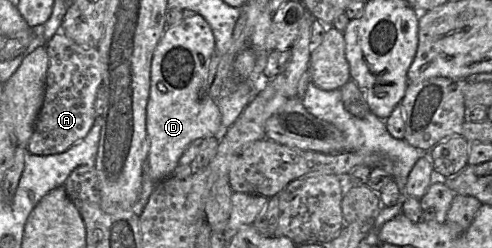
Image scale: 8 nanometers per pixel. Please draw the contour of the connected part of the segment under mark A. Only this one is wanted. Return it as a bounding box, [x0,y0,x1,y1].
[27,31,102,155]

